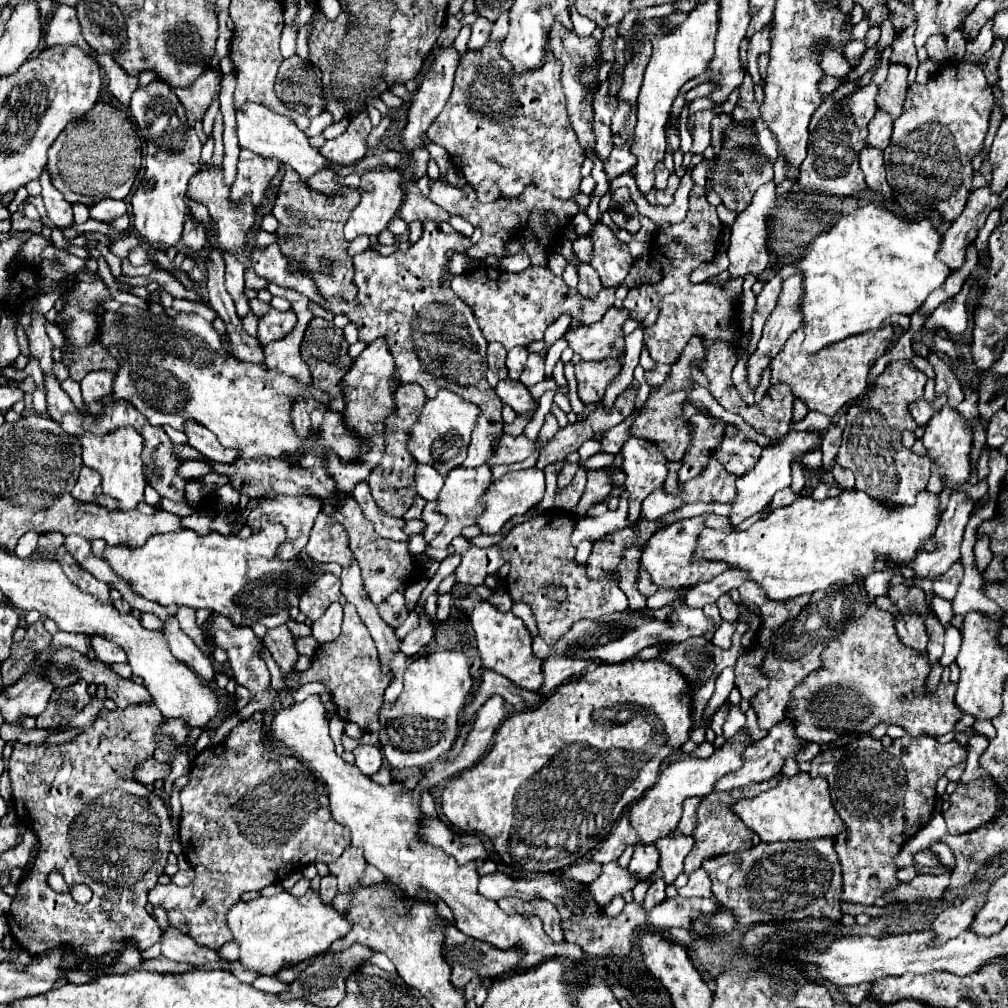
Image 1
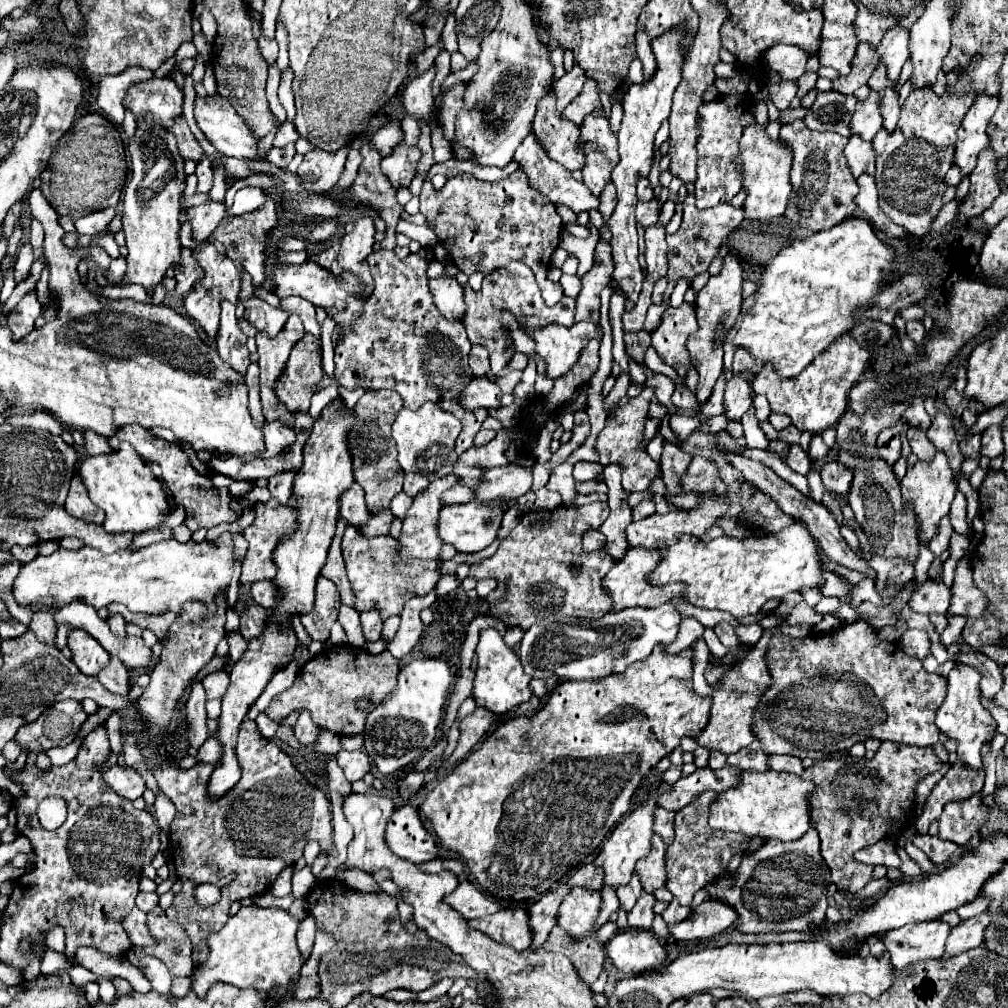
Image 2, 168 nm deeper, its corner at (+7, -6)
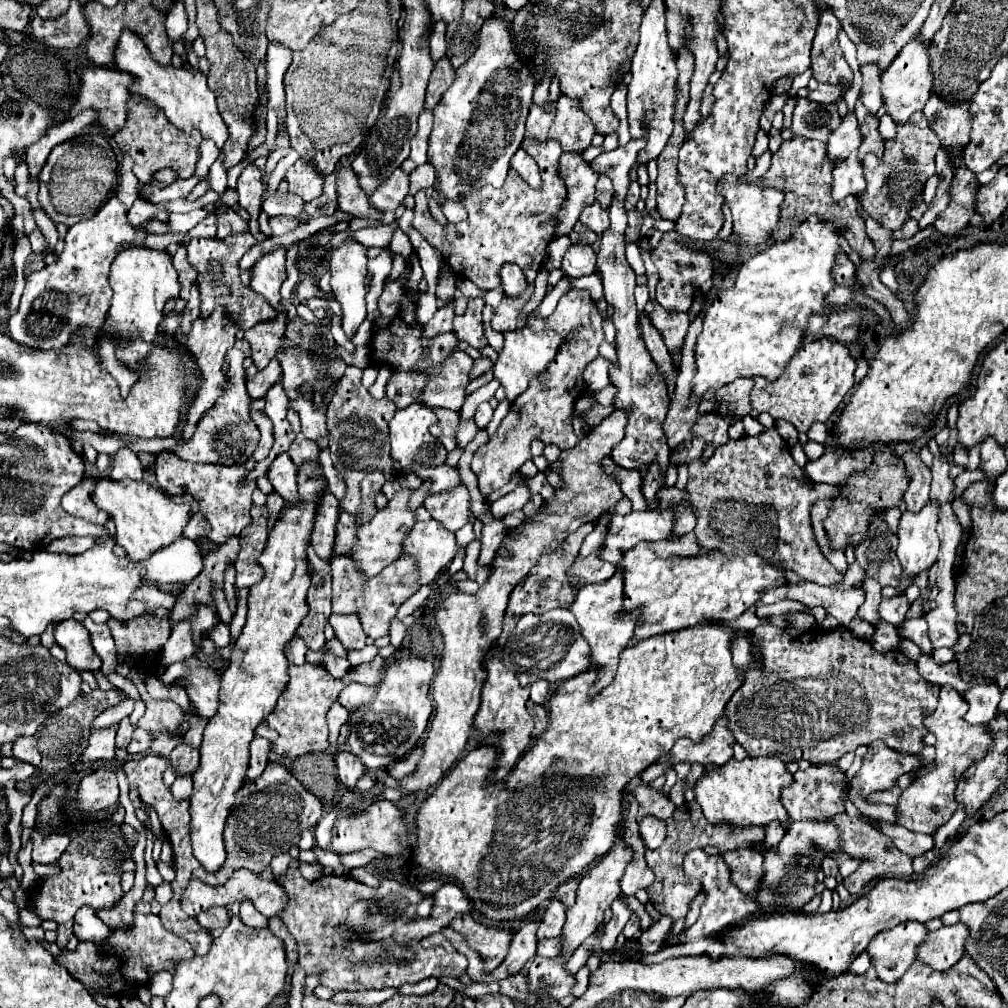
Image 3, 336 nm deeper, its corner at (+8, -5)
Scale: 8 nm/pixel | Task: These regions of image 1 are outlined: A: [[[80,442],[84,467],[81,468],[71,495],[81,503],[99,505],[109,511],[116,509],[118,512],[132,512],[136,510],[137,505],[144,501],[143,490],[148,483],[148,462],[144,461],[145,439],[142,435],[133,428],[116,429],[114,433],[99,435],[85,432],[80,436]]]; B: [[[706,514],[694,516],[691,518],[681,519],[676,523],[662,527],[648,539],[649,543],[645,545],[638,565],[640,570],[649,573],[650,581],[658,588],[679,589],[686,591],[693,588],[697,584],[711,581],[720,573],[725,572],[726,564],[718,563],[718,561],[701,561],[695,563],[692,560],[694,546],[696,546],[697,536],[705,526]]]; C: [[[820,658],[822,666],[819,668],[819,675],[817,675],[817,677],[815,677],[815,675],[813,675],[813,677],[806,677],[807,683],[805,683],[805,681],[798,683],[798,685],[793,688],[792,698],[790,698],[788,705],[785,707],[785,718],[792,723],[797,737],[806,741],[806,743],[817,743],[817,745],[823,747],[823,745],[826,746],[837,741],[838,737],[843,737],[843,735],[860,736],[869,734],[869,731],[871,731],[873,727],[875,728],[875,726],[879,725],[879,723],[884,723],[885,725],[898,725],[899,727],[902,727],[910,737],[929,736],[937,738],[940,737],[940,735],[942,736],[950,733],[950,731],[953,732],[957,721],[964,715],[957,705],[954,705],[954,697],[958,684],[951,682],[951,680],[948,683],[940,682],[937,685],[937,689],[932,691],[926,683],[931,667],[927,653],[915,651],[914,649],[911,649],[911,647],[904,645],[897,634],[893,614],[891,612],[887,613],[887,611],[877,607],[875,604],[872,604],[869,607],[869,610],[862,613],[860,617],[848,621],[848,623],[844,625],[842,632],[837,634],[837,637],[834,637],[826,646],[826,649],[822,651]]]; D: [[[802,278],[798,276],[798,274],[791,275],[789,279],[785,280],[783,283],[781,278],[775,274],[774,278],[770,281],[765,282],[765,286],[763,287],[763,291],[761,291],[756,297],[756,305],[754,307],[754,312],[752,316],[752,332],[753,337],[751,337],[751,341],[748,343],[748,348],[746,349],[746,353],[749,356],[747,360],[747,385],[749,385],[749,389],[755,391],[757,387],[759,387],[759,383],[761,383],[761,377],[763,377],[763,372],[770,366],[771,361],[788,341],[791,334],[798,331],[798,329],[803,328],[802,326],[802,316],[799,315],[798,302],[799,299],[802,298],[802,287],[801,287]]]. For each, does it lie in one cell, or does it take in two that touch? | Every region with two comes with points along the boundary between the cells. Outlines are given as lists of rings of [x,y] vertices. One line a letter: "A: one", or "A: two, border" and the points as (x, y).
A: two, border (84, 466), (90, 467), (100, 477), (100, 487), (114, 502), (115, 508)
B: one
C: one
D: two, border (782, 282), (776, 305), (764, 322), (755, 350), (749, 356)

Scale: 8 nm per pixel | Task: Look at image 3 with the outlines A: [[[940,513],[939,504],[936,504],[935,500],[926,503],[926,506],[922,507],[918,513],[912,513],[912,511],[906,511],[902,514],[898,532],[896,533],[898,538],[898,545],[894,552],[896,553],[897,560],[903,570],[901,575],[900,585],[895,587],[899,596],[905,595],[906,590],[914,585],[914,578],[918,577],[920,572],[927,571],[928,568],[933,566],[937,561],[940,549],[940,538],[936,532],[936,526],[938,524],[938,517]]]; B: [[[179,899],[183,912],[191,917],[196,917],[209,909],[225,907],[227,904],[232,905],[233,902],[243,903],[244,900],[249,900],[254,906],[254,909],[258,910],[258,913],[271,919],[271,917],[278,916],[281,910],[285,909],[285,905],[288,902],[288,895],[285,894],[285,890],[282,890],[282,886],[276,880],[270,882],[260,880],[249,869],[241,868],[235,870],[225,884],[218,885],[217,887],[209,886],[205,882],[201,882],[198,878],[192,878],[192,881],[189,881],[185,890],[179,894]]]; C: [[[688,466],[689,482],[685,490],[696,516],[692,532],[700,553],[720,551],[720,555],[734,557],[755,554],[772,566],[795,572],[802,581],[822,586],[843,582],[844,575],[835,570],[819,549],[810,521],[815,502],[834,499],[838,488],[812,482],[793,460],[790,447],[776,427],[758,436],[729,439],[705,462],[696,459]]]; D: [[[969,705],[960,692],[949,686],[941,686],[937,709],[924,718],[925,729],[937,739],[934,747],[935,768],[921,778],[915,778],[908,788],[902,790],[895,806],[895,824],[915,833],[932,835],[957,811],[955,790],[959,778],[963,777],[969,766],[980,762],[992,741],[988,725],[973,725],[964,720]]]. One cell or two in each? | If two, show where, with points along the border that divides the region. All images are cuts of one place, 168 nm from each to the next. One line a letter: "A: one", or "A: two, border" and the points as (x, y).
A: one
B: one
C: one
D: one

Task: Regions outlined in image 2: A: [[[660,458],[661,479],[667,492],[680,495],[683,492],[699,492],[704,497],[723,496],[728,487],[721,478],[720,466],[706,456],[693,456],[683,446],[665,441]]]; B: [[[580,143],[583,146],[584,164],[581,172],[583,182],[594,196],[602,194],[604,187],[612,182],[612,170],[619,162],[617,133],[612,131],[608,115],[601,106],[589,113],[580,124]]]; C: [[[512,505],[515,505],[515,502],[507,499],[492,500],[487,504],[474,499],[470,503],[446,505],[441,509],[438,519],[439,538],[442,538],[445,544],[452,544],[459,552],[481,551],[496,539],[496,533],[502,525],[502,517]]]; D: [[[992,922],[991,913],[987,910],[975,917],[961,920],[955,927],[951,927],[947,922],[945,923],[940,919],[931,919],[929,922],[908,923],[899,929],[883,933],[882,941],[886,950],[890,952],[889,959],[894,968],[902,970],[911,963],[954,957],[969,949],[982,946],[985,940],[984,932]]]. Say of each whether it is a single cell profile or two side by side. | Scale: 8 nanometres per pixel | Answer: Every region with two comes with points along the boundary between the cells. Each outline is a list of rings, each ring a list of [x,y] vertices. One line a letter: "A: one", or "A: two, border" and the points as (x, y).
A: two, border (693, 456), (679, 480), (683, 491)
B: one
C: one
D: two, border (952, 927), (945, 940), (944, 956)

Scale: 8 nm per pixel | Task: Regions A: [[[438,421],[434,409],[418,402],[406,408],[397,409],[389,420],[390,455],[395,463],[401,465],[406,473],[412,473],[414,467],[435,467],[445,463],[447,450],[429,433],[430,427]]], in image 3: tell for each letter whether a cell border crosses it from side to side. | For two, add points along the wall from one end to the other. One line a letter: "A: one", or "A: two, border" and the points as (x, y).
A: one

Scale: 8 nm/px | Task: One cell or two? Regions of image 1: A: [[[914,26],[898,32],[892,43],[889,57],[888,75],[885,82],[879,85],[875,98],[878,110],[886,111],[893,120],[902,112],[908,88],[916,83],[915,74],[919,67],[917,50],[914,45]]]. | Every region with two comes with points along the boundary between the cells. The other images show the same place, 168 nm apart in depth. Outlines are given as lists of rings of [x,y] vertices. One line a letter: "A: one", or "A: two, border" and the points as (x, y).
A: two, border (890, 64), (899, 63), (905, 66), (907, 69), (907, 84), (909, 86)

